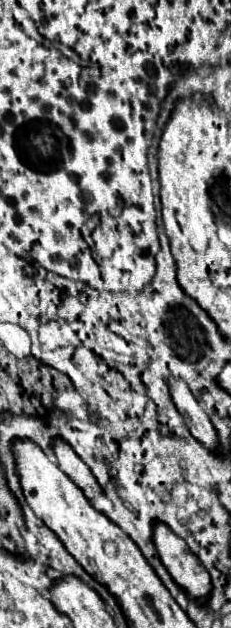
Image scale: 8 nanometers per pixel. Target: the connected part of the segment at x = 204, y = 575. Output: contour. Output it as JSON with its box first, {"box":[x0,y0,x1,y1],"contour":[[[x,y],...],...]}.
{"box":[151,523,211,599],"contour":[[[163,523],[153,525],[151,539],[161,563],[171,573],[175,583],[195,599],[207,597],[211,591],[211,577],[195,553],[191,553],[185,539]]]}

